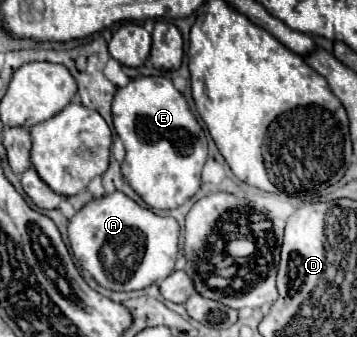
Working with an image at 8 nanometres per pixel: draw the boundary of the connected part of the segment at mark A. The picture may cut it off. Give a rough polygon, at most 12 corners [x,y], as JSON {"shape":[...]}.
{"shape":[[113,192],[69,220],[73,256],[109,290],[143,290],[179,224]]}

